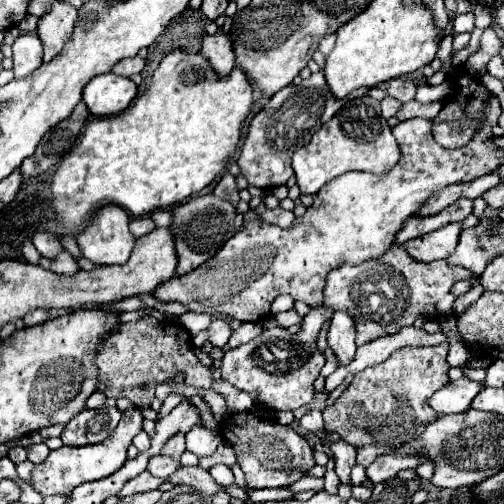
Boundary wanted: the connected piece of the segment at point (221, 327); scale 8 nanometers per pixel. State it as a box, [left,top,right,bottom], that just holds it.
[208,320,230,348]

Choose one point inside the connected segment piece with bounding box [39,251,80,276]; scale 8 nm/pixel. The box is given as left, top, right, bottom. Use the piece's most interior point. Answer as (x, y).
(66, 264)

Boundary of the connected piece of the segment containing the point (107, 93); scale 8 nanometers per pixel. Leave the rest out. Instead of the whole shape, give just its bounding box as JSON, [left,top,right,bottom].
[84,72,138,116]

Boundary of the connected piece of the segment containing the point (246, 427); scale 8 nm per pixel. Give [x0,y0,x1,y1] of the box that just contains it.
[220,412,314,488]

